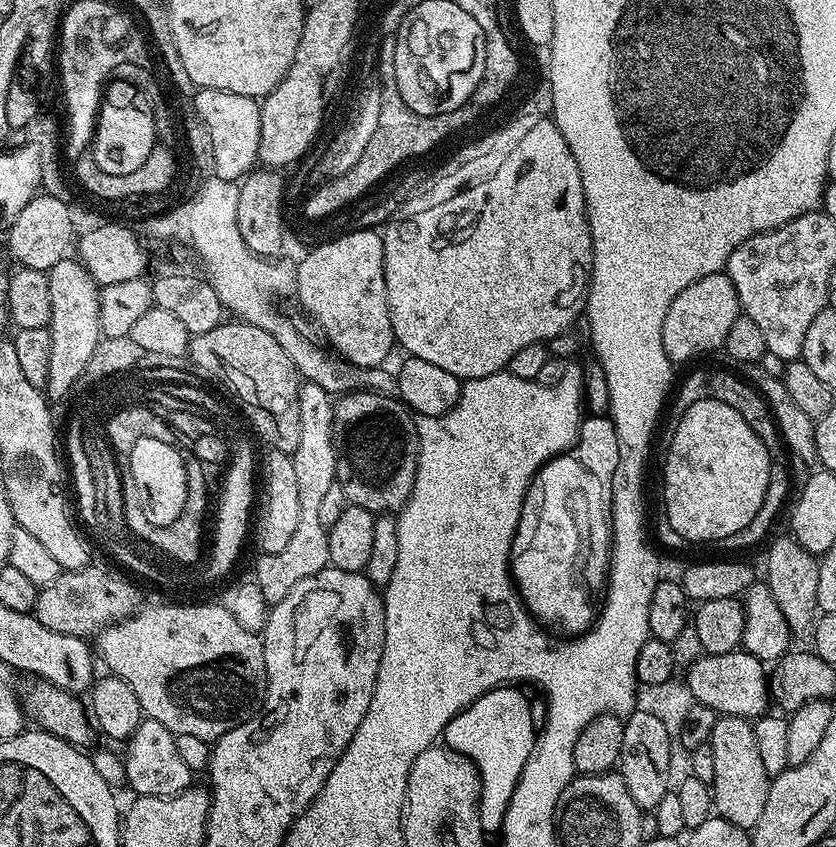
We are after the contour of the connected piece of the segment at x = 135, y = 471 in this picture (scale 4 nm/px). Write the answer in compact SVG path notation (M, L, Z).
M141 438L134 448L126 453L128 472L132 475L132 484L136 487L136 496L144 503L143 519L154 526L168 526L183 512L187 500L187 478L184 460L180 457L180 448L175 444L158 442L158 438Z

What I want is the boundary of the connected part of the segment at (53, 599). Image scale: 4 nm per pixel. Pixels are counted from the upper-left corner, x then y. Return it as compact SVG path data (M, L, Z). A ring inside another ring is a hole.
M96 562L89 563L87 568L78 572L61 571L54 582L43 585L37 591L34 615L42 626L46 626L46 630L85 638L109 628L111 624L122 622L140 611L142 601L139 590L127 580L128 576L123 571L120 572L99 568Z

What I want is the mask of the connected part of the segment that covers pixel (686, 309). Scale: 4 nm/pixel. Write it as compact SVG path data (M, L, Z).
M715 272L698 278L698 282L686 286L686 290L682 290L682 294L678 294L674 302L670 302L670 310L666 310L666 318L662 322L662 346L666 350L668 359L673 365L680 366L683 360L692 360L703 352L712 352L715 348L723 349L726 334L730 326L734 326L734 318L741 315L741 312L740 299L728 275L724 272Z

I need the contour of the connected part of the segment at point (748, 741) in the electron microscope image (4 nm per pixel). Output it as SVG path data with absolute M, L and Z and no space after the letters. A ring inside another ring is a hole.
M720 716L710 737L714 754L714 778L710 785L715 815L745 830L756 827L766 810L770 778L756 745L753 721L742 716Z

